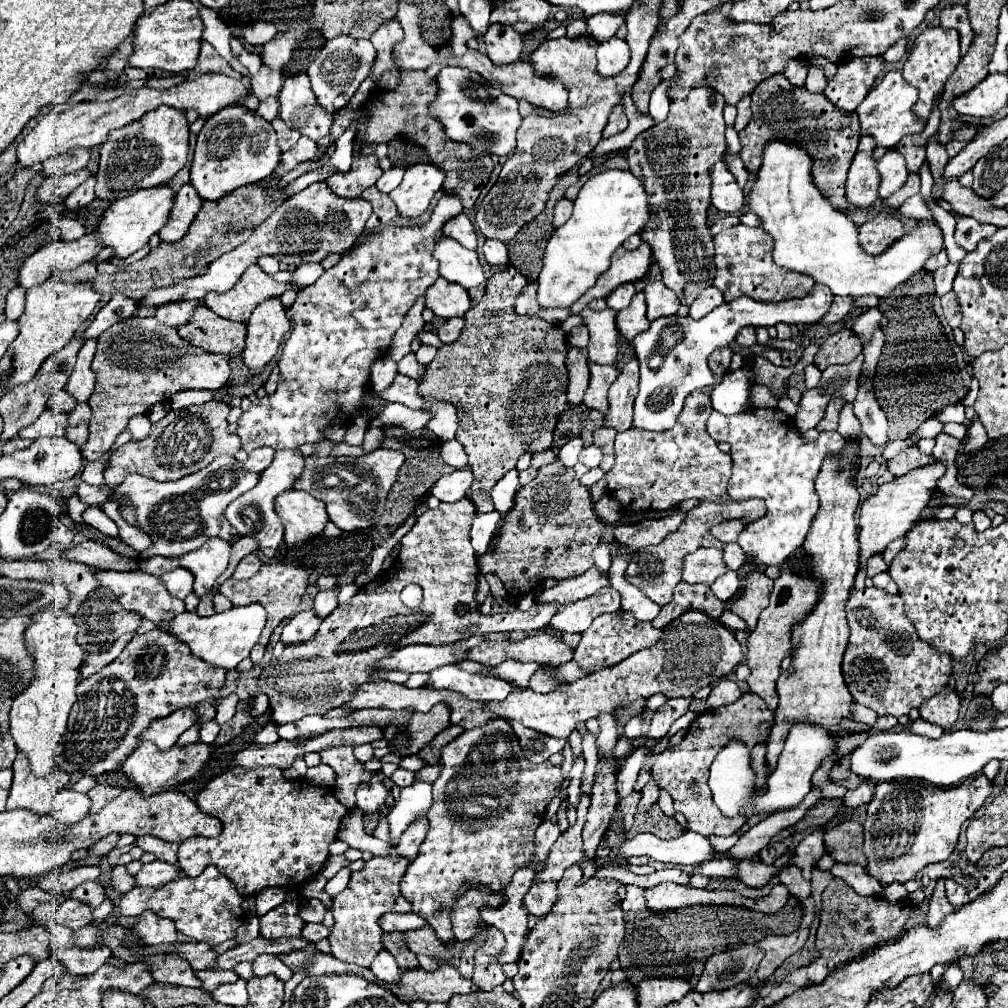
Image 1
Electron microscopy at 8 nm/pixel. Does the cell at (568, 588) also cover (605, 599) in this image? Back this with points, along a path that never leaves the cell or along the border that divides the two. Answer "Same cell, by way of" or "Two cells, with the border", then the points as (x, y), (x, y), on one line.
Two cells, with the border (564, 606), (590, 597), (592, 594), (603, 589), (603, 587), (609, 586)

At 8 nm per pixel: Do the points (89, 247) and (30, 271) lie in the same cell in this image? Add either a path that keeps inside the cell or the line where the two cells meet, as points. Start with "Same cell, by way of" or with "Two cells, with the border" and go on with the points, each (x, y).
Same cell, by way of (89, 248), (67, 251)

